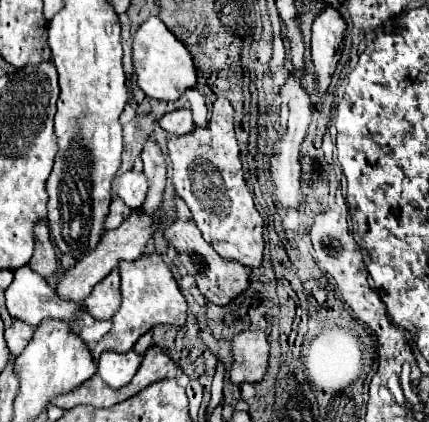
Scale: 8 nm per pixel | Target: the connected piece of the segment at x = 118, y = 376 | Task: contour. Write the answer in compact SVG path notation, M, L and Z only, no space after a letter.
M106 350L100 354L100 360L98 360L98 376L110 388L122 388L134 378L134 374L142 364L142 359L142 354L134 350L128 350L126 354Z

